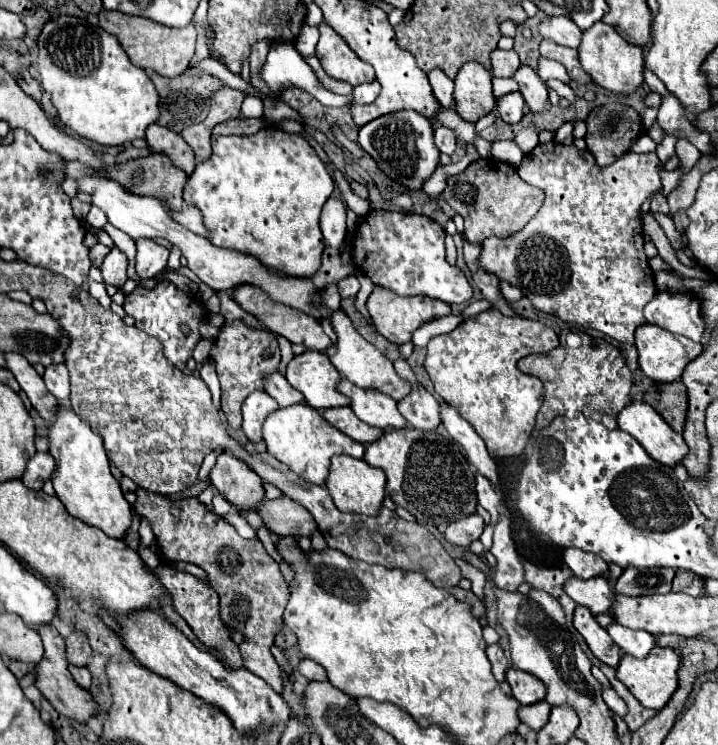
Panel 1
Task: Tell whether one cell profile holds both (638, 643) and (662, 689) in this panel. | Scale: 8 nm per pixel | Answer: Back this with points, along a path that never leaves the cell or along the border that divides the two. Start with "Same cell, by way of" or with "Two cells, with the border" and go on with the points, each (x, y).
Two cells, with the border (622, 655), (631, 655), (632, 657), (643, 659), (647, 657), (647, 654), (649, 654), (649, 652), (656, 645)

